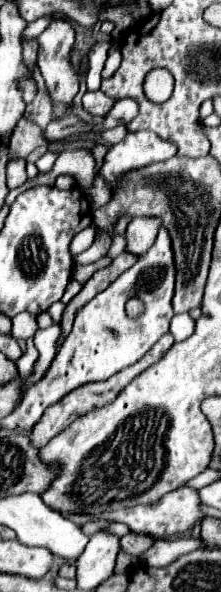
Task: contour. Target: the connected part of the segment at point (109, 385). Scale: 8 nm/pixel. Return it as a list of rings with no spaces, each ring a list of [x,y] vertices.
[[[166,332],[136,364],[124,368],[122,372],[114,374],[112,378],[108,378],[108,380],[104,380],[104,382],[98,382],[98,384],[84,384],[82,388],[76,388],[74,392],[66,394],[58,404],[52,404],[50,408],[46,408],[46,412],[42,414],[42,420],[38,420],[38,424],[32,428],[32,434],[30,434],[30,440],[34,442],[34,446],[36,446],[36,448],[46,446],[48,440],[52,440],[58,432],[62,432],[62,428],[70,426],[78,416],[82,416],[82,414],[86,414],[86,412],[90,412],[90,410],[94,410],[94,408],[100,408],[100,406],[112,402],[142,370],[146,370],[146,368],[150,368],[152,364],[156,364],[156,362],[162,358],[162,354],[166,354],[166,350],[168,350],[172,344],[174,344],[174,336],[172,336],[170,332]]]

